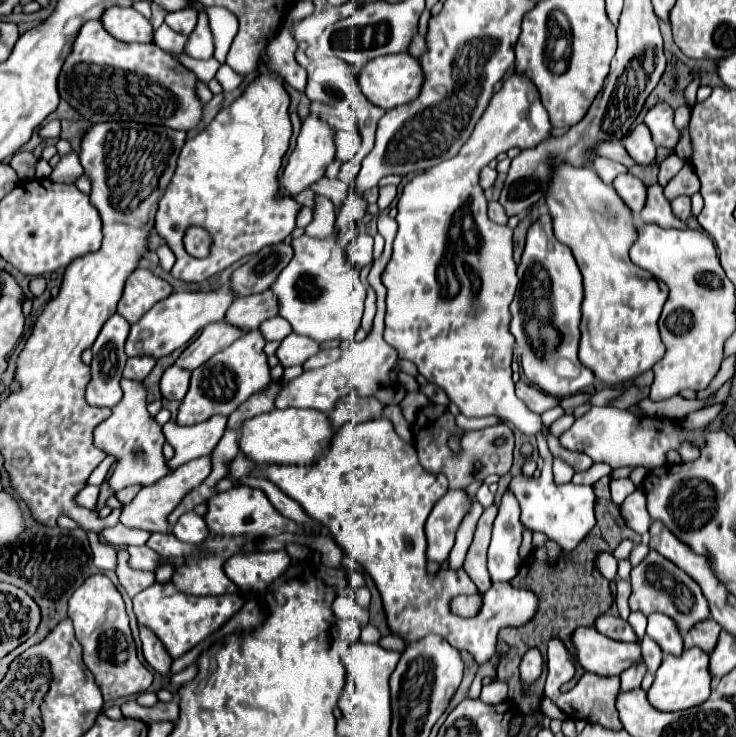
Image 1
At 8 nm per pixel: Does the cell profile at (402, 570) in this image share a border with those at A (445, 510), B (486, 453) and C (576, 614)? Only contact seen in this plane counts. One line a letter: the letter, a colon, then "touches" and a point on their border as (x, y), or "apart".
A: touches (425, 522)
B: touches (430, 471)
C: touches (535, 610)

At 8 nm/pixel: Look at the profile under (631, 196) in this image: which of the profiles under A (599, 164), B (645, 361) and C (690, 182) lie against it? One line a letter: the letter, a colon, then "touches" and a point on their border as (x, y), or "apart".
A: touches (617, 175)
B: touches (623, 201)
C: apart

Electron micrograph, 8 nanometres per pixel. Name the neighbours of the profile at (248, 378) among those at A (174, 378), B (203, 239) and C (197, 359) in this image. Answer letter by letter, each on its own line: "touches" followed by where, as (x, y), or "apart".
A: touches (188, 386)
B: apart
C: touches (218, 351)

